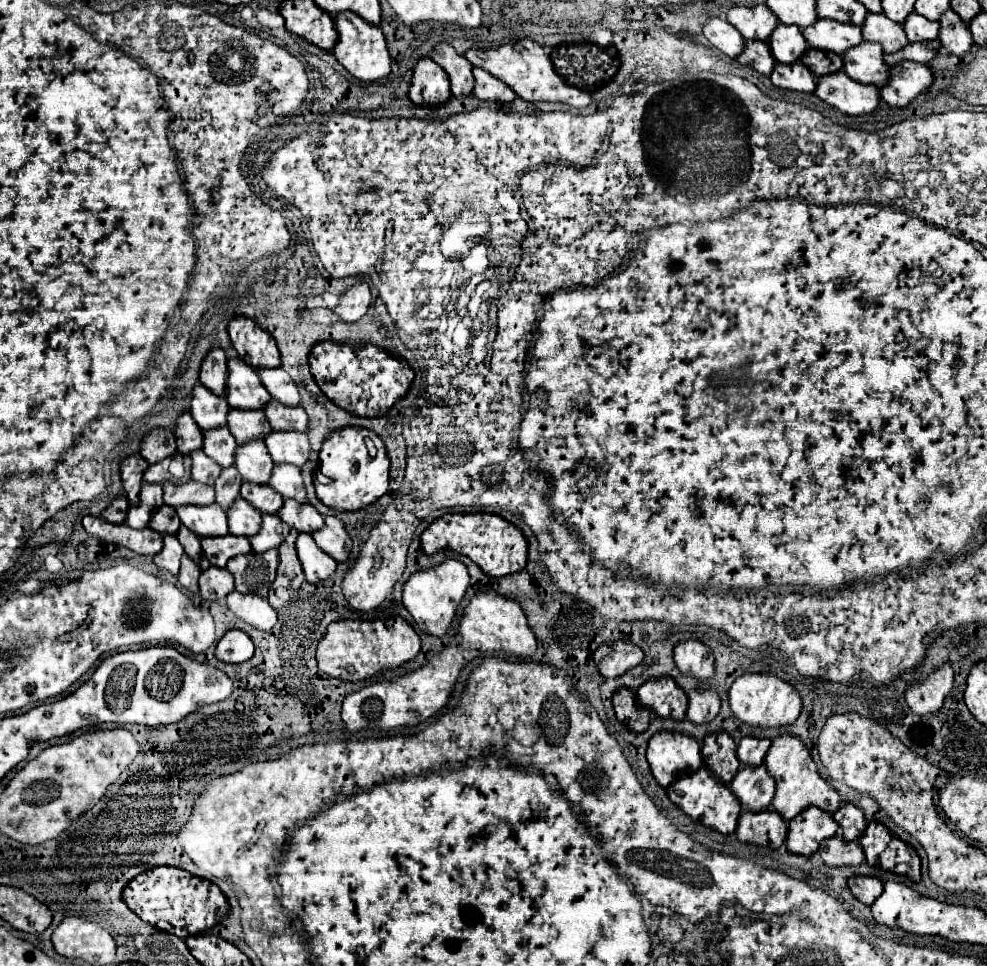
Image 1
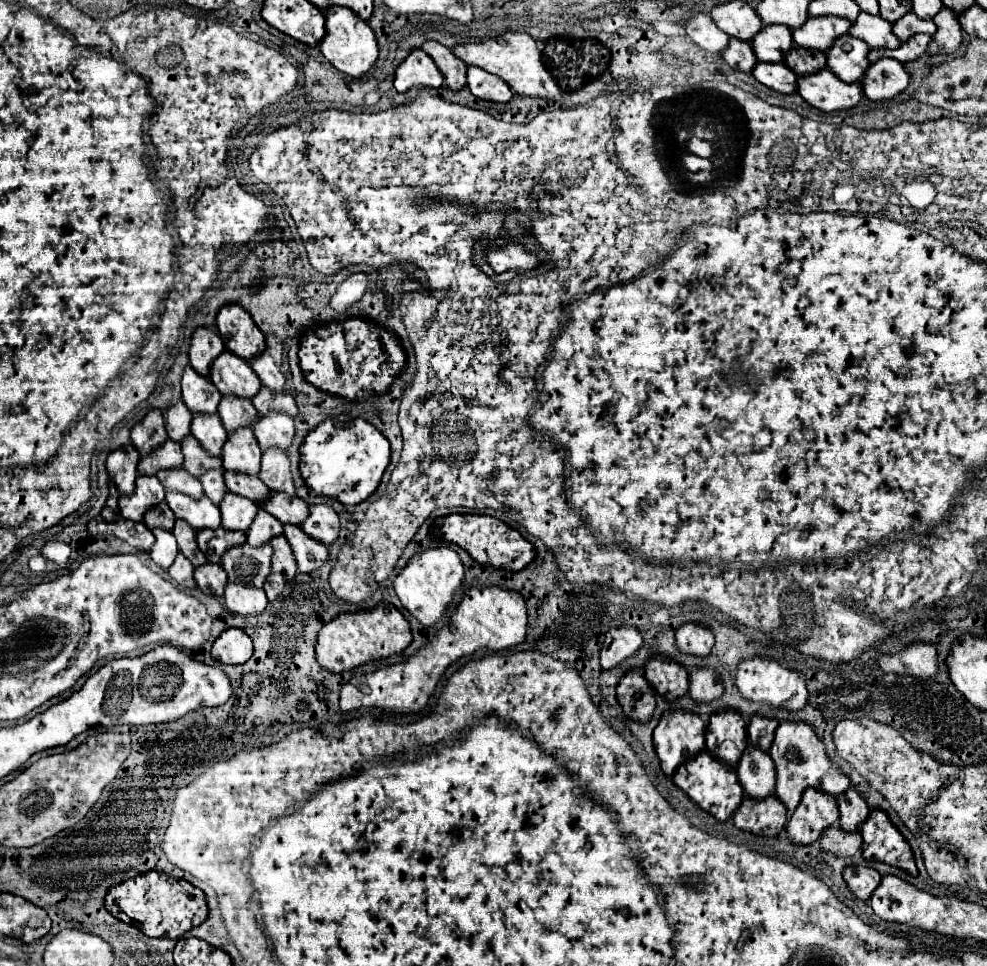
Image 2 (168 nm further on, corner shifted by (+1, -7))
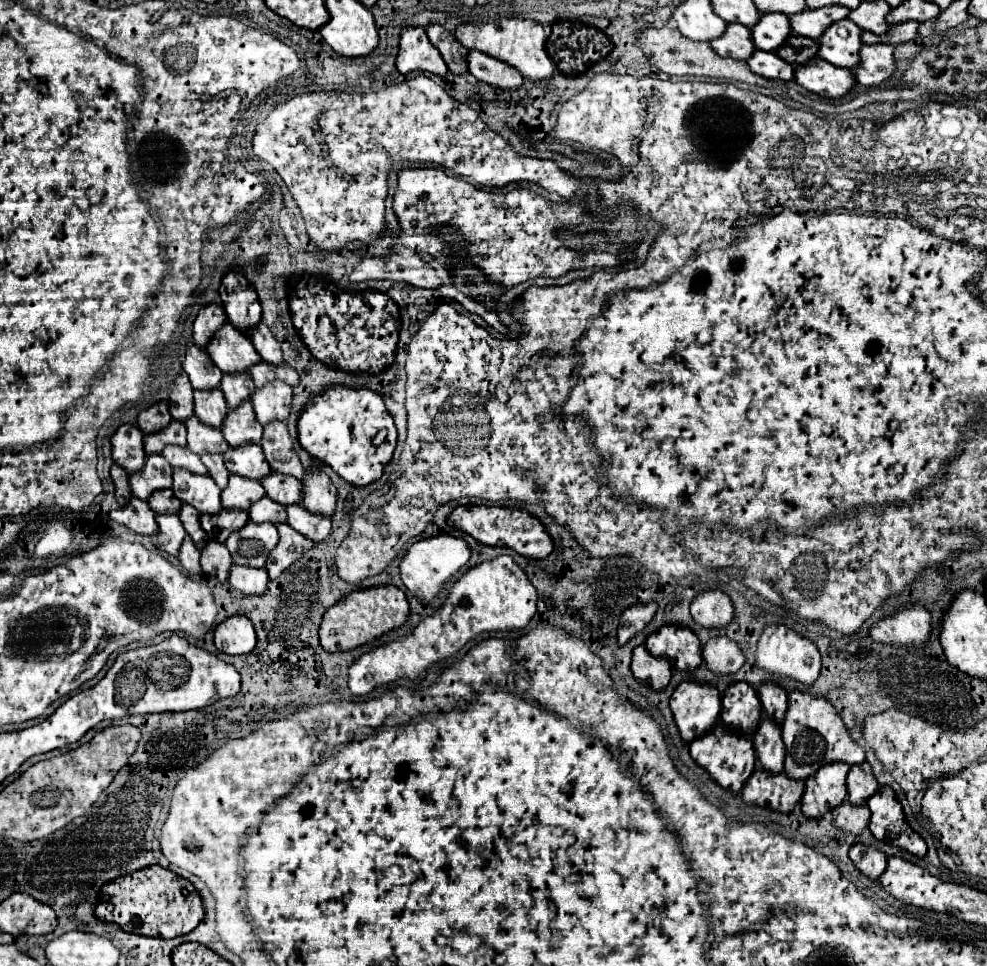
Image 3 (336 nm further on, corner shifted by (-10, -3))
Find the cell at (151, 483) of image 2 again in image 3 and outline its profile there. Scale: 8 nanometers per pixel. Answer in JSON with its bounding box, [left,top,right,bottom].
[130,455,172,501]

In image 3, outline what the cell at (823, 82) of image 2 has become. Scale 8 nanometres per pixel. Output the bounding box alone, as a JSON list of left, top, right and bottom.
[794,57,856,99]

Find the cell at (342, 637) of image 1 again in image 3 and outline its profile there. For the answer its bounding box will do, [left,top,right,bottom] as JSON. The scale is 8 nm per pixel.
[320,585,410,653]

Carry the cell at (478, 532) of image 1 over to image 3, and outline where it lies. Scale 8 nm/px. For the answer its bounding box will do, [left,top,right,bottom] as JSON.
[448,505,552,559]

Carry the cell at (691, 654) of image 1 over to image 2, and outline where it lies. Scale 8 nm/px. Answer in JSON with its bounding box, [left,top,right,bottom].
[677,623,715,655]

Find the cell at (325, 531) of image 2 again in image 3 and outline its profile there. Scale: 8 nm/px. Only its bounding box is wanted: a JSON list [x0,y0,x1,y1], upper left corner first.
[302,473,336,517]

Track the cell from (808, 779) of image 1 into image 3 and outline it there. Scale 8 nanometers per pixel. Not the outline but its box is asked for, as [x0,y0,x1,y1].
[782,691,864,781]

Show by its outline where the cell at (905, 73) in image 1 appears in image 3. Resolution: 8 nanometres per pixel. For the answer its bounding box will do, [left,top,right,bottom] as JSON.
[854,45,896,87]

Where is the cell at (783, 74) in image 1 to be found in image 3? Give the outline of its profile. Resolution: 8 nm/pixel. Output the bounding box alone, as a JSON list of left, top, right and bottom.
[748,49,794,81]

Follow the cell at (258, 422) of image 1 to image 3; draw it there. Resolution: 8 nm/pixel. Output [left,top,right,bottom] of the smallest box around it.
[222,373,254,409]

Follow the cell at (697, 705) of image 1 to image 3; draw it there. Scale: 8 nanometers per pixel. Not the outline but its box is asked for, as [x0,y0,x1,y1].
[702,637,744,675]

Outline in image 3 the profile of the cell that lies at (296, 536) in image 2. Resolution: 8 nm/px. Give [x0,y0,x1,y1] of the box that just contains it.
[286,505,332,543]

